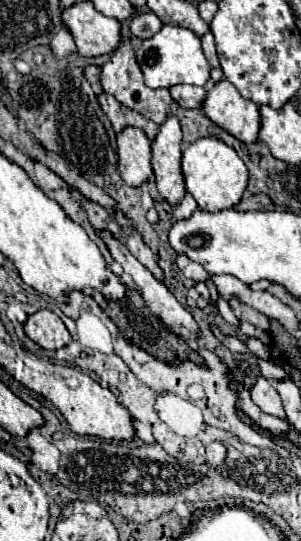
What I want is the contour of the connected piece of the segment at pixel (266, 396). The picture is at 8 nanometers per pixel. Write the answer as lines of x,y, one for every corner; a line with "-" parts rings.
257,376
255,384
249,388
249,392
251,392
251,400
265,414
271,414
271,416
277,416
277,418
285,418
283,404
281,404
281,398
279,398
277,390
263,376

